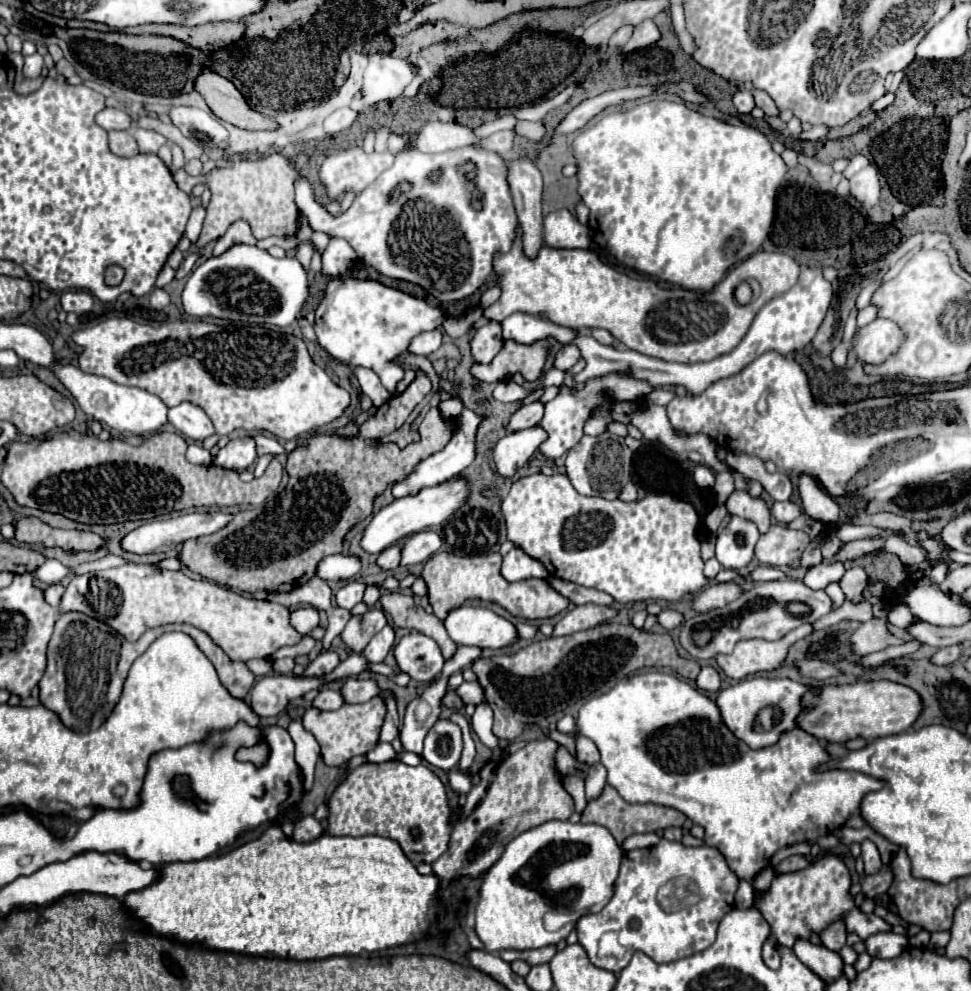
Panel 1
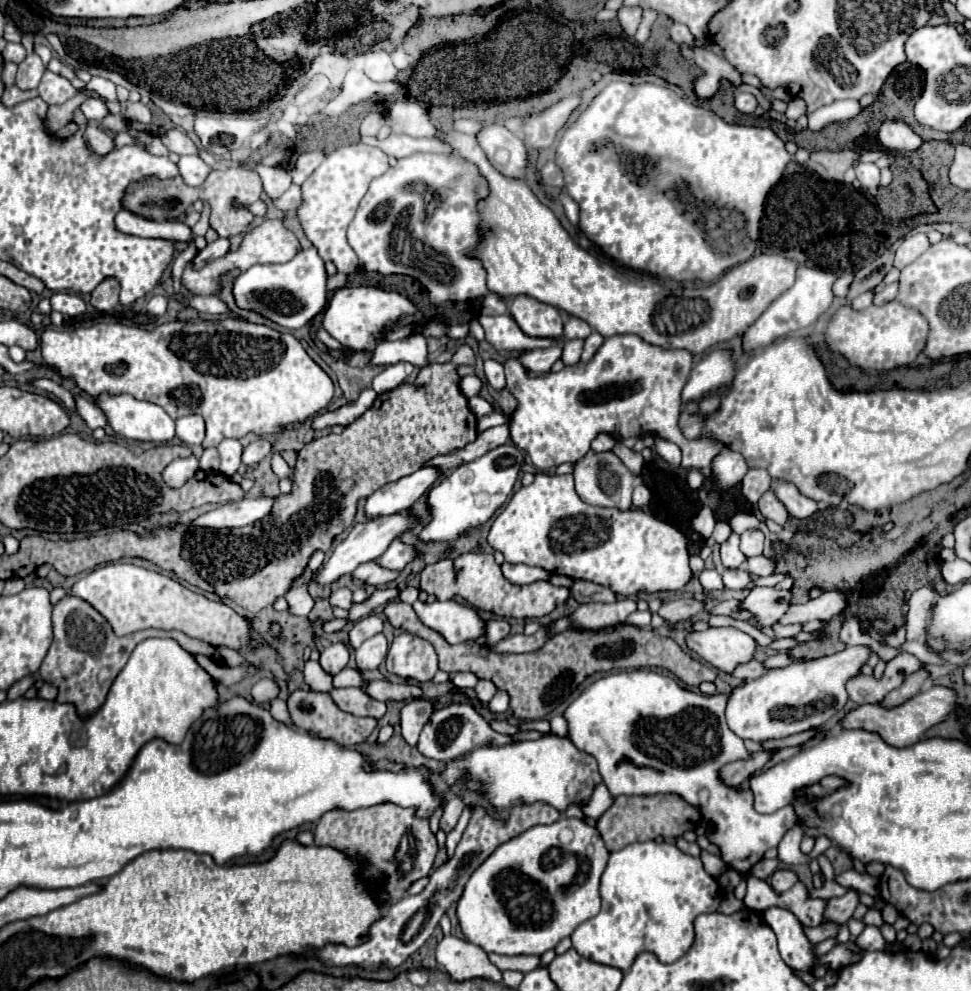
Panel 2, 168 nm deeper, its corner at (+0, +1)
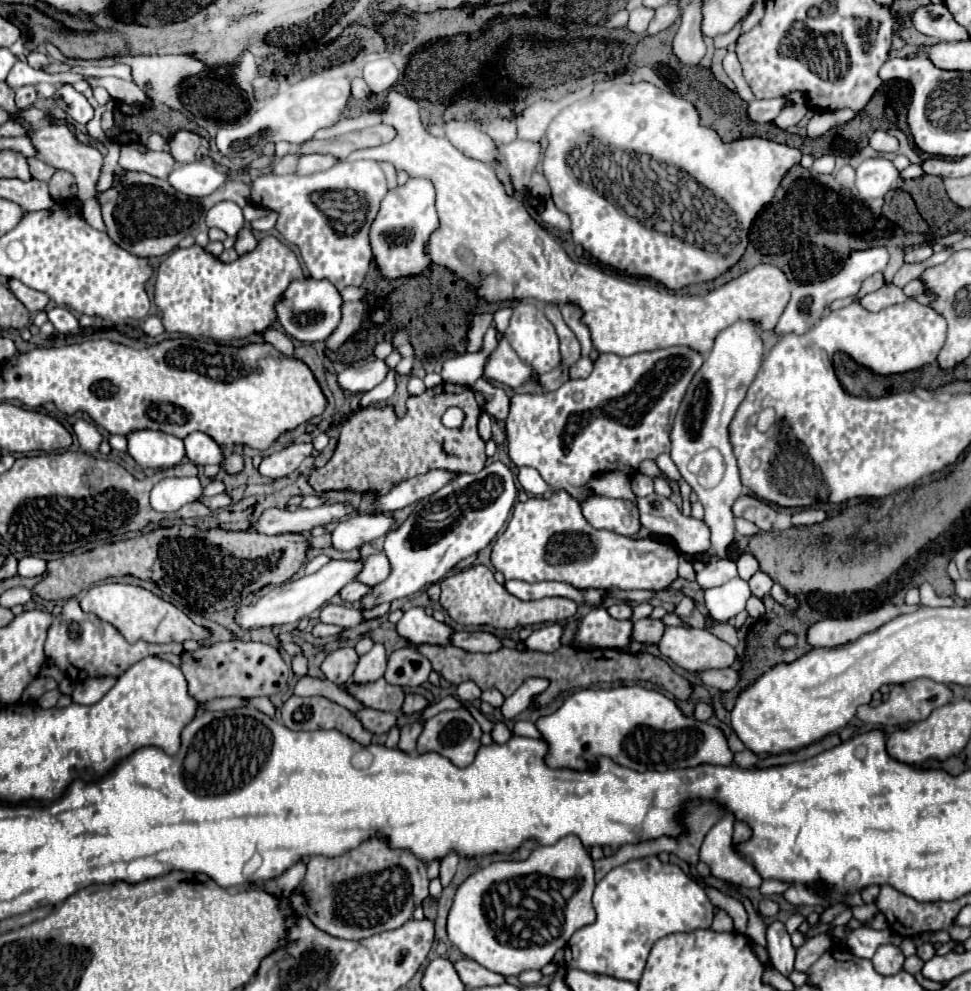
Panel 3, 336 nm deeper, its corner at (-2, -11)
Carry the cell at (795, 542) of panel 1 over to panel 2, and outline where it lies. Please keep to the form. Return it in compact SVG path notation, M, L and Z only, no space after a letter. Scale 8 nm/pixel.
M761 555L761 557L749 557L747 563L749 563L749 571L753 575L759 575L759 577L767 577L767 575L775 573L775 567L777 567L775 557L765 557L765 555Z

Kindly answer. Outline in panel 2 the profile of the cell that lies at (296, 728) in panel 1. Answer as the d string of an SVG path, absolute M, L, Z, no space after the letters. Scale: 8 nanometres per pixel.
M273 699L271 701L271 715L277 719L277 721L281 721L281 723L285 723L285 725L293 725L291 723L291 717L289 717L289 709L287 709L287 705L285 705L285 701L281 701L281 699Z

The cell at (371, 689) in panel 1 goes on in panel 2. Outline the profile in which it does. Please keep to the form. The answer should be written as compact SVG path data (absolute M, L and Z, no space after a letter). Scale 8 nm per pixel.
M379 679L379 681L371 681L367 687L365 687L365 693L377 701L389 701L389 699L395 699L395 701L401 701L401 699L417 699L421 697L421 689L417 685L393 685L385 679Z

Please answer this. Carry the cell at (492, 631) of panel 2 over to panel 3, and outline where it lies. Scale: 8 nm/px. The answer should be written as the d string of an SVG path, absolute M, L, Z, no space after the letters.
M455 631L451 633L451 645L459 647L463 651L471 651L471 653L491 653L501 649L501 643L495 635L491 633L469 633L469 631Z

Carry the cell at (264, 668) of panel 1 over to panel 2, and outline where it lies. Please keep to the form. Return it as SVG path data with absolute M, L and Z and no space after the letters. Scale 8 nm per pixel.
M217 647L217 653L223 657L223 661L231 667L239 667L245 663L245 657L233 649L227 649L227 647Z

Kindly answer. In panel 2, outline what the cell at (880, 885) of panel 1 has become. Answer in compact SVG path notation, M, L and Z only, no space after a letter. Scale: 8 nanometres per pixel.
M849 889L843 897L829 899L827 911L825 911L825 921L835 921L835 923L847 923L859 905L859 893L855 889Z

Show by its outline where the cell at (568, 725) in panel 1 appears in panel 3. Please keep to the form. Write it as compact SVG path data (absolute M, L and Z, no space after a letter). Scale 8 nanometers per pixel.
M517 719L517 721L515 721L515 725L513 725L513 735L533 737L533 739L541 737L541 735L539 735L539 731L535 729L535 725L533 725L533 723L529 723L529 721L521 721L521 719Z

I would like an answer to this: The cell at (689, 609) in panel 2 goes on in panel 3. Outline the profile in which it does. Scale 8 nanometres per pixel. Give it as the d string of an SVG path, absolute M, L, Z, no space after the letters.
M639 619L639 621L633 621L633 631L631 631L631 639L637 641L637 643L657 643L663 635L663 629L665 625L659 621L659 619Z

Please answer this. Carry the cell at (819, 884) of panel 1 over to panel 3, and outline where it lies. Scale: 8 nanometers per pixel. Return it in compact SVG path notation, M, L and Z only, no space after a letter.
M881 945L871 961L873 961L877 973L881 973L881 975L895 975L895 973L899 973L903 969L905 955L895 945Z

